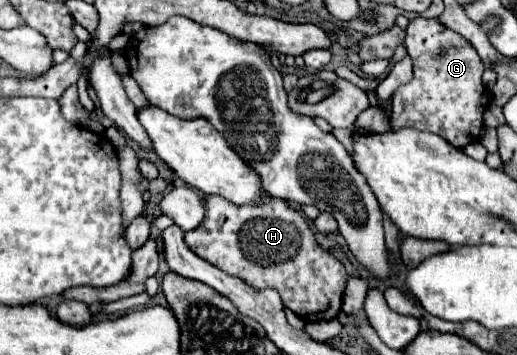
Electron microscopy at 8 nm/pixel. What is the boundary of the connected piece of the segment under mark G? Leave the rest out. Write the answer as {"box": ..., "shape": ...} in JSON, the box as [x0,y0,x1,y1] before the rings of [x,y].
{"box":[392,17,490,148],"shape":[[[417,17],[406,28],[406,50],[414,62],[414,78],[392,94],[392,128],[410,126],[430,130],[456,148],[478,142],[482,132],[482,114],[490,106],[490,94],[482,84],[484,64],[476,48],[438,18]]]}

